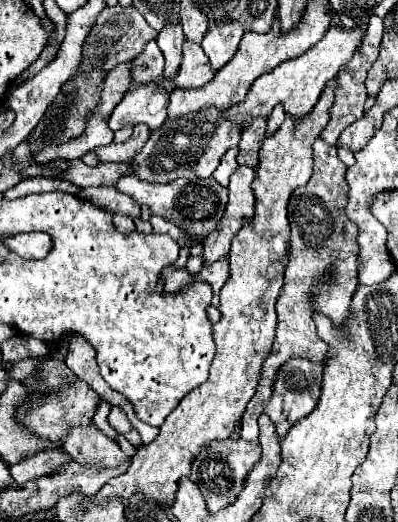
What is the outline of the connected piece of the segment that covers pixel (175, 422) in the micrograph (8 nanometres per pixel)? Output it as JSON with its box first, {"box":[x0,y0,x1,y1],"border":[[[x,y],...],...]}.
{"box":[94,80,336,504],"border":[[[330,80],[314,106],[314,110],[304,116],[304,120],[294,120],[286,116],[286,122],[276,130],[276,134],[266,136],[260,148],[260,166],[254,178],[256,212],[252,224],[246,224],[238,236],[232,240],[230,250],[230,278],[220,292],[220,312],[222,320],[214,324],[216,356],[210,366],[208,380],[192,390],[178,408],[160,426],[160,434],[154,442],[142,446],[132,458],[130,468],[118,476],[110,478],[94,502],[102,502],[104,496],[122,496],[128,502],[132,492],[142,492],[144,496],[154,496],[162,504],[172,504],[178,480],[190,474],[190,462],[210,440],[230,438],[232,430],[250,402],[256,384],[260,380],[260,368],[270,352],[276,328],[274,304],[284,284],[284,270],[288,262],[290,246],[290,226],[286,204],[298,186],[304,186],[312,174],[312,144],[326,128],[330,108],[334,104],[336,80]]]}

